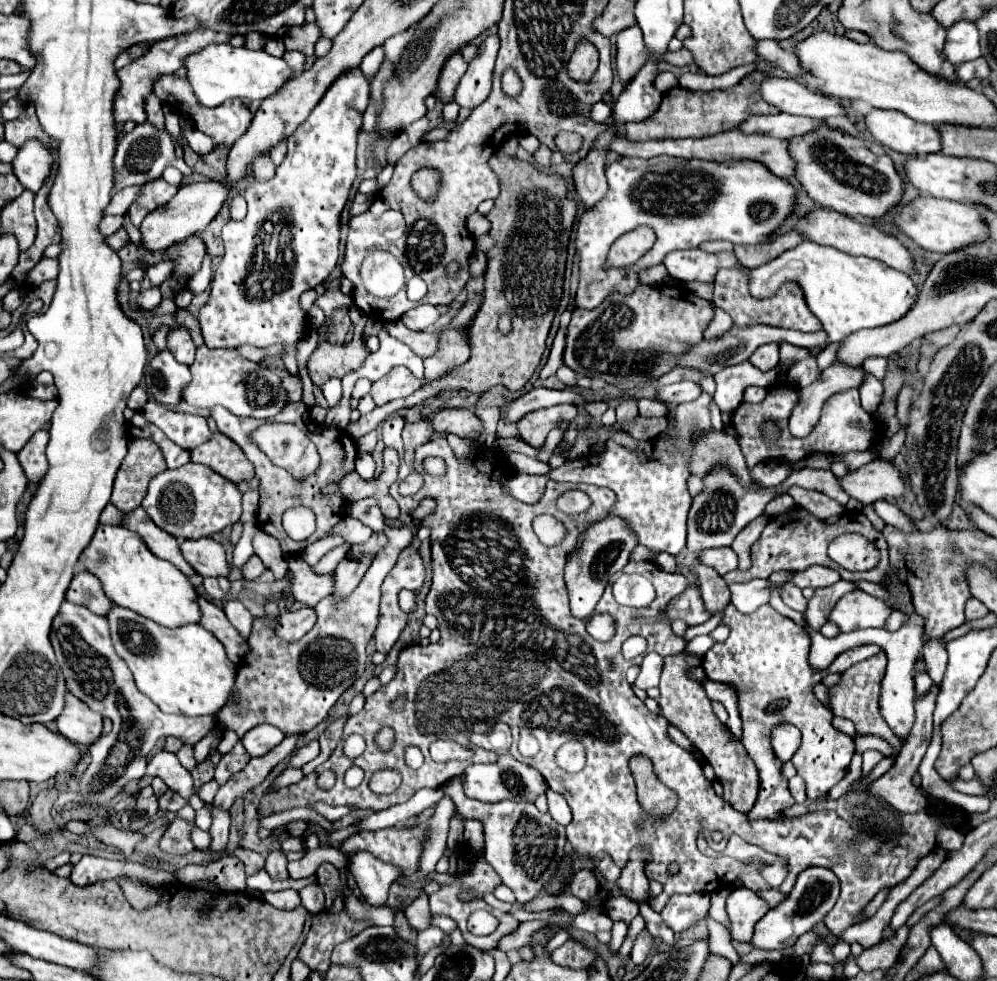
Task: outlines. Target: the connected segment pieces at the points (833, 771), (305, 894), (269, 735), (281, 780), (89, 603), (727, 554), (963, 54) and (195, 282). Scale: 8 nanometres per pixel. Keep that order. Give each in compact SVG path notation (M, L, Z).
M787 622L787 626L783 624L781 630L777 630L775 638L773 640L769 638L767 642L763 642L763 646L745 646L745 640L741 640L741 638L735 642L737 642L735 644L737 648L725 648L725 652L721 652L721 654L731 654L737 660L735 664L743 664L743 672L735 670L735 674L737 674L735 682L741 682L741 720L743 720L741 742L745 746L745 750L749 752L749 756L753 758L755 766L759 768L759 776L761 776L759 792L763 796L763 800L755 802L749 816L751 818L773 818L775 814L783 812L783 808L791 806L791 796L787 790L787 782L781 782L781 772L779 772L781 762L775 758L775 754L771 752L771 746L769 746L771 728L779 722L789 722L801 730L803 744L799 746L799 750L795 752L791 762L795 766L797 774L807 784L807 798L817 800L817 798L825 796L835 784L839 784L843 780L843 776L849 768L849 762L855 754L855 748L853 748L851 736L833 728L833 724L831 724L833 714L827 708L823 708L823 704L815 698L813 686L819 684L827 674L835 674L835 672L843 674L853 664L879 654L881 648L875 644L863 644L863 646L851 648L851 650L839 654L827 670L815 672L807 664L811 638L795 622Z
M317 882L307 884L299 894L301 894L301 902L309 910L309 914L315 914L315 912L323 910L323 890Z
M261 724L243 736L243 746L251 756L263 756L281 744L283 738L285 734L277 726Z
M287 768L284 772L282 772L273 782L273 784L269 787L267 791L271 792L278 788L284 788L291 784L298 783L304 774L301 769L298 768Z
M81 570L73 576L65 600L81 604L89 608L93 614L107 614L107 610L113 606L113 602L105 596L99 580L87 570Z
M723 546L723 548L707 548L703 552L699 552L697 556L699 562L715 568L721 576L735 570L737 568L737 554L731 546Z
M959 22L947 30L947 40L943 48L947 60L957 66L981 56L979 34L973 22Z
M207 254L205 256L205 260L203 260L203 266L201 266L201 270L191 278L191 284L189 284L189 290L193 292L193 294L199 294L199 292L203 292L207 286L209 286L209 282L211 282L211 256Z

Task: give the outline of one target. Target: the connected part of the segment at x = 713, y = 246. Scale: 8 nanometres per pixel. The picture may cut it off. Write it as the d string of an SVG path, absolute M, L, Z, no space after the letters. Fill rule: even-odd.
M705 242L701 244L701 250L705 252L733 252L731 242Z

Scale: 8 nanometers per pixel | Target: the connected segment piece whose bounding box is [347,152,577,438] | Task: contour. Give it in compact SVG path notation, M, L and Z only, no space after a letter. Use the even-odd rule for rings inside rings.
M497 152L489 158L489 166L501 184L495 206L487 214L491 222L489 234L497 240L497 248L487 254L483 302L467 328L471 356L465 364L455 366L447 374L439 376L439 380L427 380L409 398L393 400L361 416L357 422L351 422L347 432L353 438L361 438L371 430L377 430L393 412L423 404L427 398L447 390L465 388L481 394L495 384L503 384L507 390L517 392L539 368L545 352L545 340L563 292L567 242L577 206L575 202L565 200L567 184L559 176L537 172L537 168L533 168L529 162L521 162ZM503 312L511 314L513 318L513 330L507 336L497 330L497 318Z

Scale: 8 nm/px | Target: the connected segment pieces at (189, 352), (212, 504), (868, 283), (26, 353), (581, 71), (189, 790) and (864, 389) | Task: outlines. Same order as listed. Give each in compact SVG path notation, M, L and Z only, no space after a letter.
M179 328L181 332L169 332L167 334L167 348L169 352L181 362L181 364L191 364L195 360L195 344L189 332Z
M189 462L175 470L165 470L149 482L149 492L143 500L143 510L151 520L177 540L205 538L233 526L243 512L243 492L231 480L223 480L217 472L203 464Z
M809 240L791 250L785 250L767 264L749 270L747 278L751 296L759 300L775 296L785 282L795 282L803 290L809 310L819 318L819 322L823 322L829 342L841 342L861 328L891 324L893 320L905 316L917 300L917 288L907 274L897 272L879 260L851 256L847 252L819 246Z
M25 332L25 344L21 346L21 348L17 348L17 350L13 350L13 352L9 352L9 356L17 356L17 358L29 358L29 356L33 356L33 352L37 350L37 340L29 334L29 332Z
M579 40L579 44L575 46L575 52L567 64L569 78L573 78L577 82L589 82L593 78L593 74L597 72L597 64L599 64L597 48L587 40Z
M161 750L159 754L155 754L147 764L147 774L159 776L171 790L181 794L185 800L189 800L195 794L191 774L179 764L173 752Z
M869 376L863 380L861 388L861 404L863 404L863 410L867 410L869 414L873 414L881 402L881 394L883 394L883 386L881 386L881 380L877 380L875 376Z

